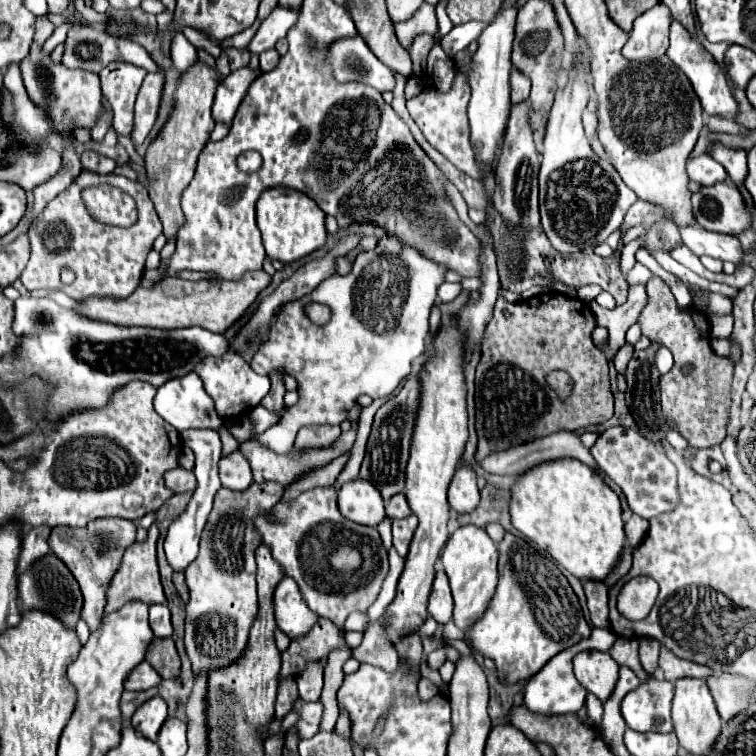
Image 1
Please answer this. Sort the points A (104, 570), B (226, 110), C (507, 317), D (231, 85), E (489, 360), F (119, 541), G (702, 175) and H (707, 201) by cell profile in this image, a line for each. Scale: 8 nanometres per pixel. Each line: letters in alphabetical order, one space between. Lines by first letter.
A F
B D
C E
G
H

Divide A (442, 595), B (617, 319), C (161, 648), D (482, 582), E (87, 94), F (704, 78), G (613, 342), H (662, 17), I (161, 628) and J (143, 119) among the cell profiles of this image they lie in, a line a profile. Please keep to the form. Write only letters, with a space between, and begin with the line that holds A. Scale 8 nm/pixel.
A
B G
C
D
E
F
H
I
J

